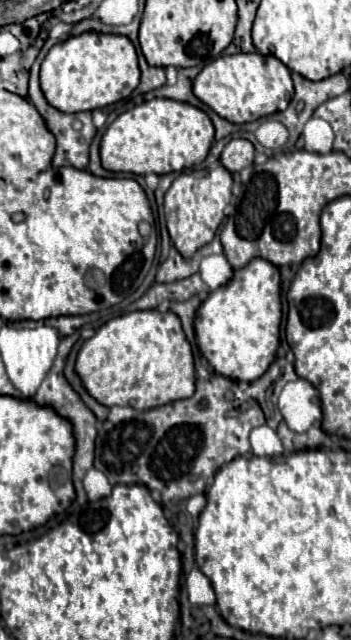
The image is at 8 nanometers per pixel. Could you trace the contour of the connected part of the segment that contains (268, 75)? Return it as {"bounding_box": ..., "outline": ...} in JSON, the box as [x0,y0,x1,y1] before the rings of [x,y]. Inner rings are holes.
{"bounding_box":[193,52,293,124],"outline":[[[259,52],[247,54],[225,54],[217,60],[209,62],[193,82],[195,96],[213,108],[221,118],[243,124],[253,122],[261,116],[273,114],[277,110],[285,110],[293,96],[293,80],[291,70],[275,56],[263,56]]]}

